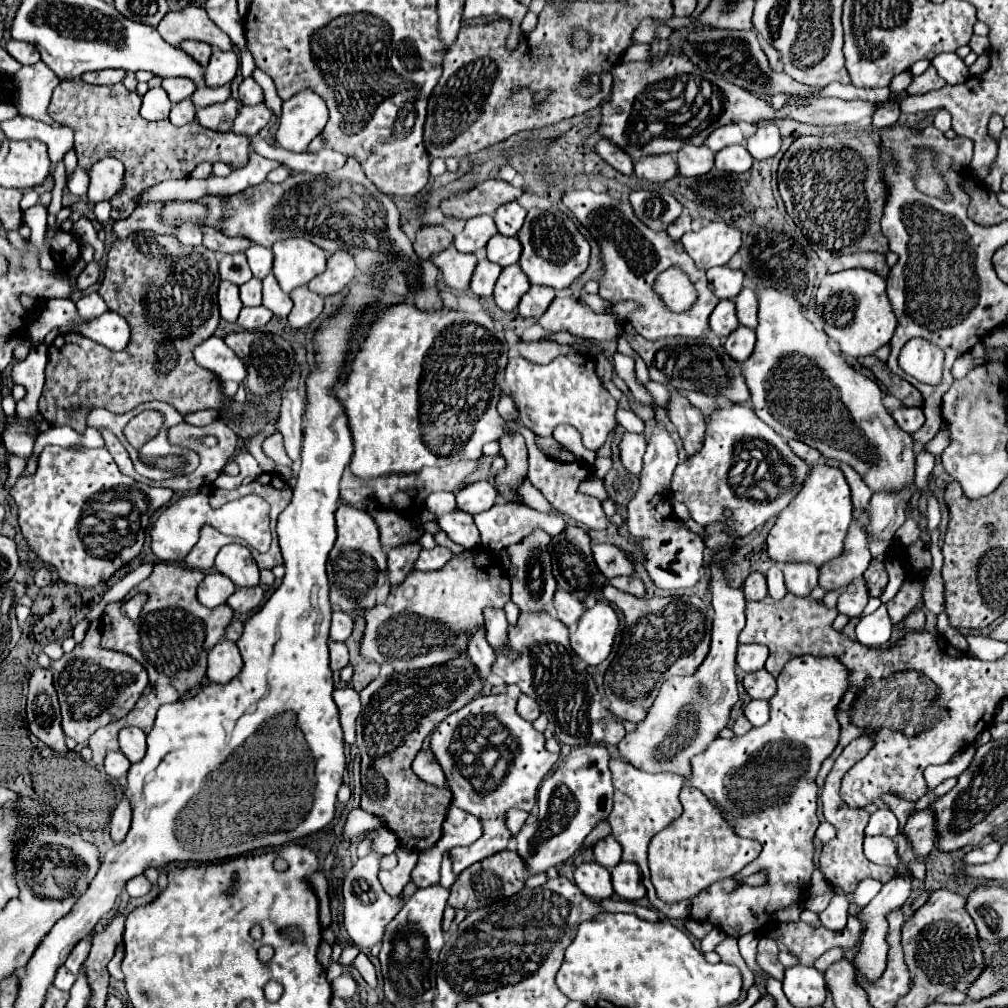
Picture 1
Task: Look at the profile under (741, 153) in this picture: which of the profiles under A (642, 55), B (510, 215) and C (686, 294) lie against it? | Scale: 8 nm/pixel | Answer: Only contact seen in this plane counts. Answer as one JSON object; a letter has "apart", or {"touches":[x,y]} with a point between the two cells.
{"A":"apart","B":"apart","C":"apart"}

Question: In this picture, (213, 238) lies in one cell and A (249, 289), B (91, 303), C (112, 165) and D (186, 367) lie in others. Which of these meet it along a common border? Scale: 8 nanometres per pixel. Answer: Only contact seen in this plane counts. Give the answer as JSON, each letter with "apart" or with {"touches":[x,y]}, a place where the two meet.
{"A":"apart","B":"apart","C":"apart","D":{"touches":[209,249]}}

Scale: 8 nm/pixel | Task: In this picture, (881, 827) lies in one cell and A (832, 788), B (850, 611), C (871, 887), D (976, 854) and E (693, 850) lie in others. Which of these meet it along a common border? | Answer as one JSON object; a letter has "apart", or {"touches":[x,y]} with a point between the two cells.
{"A":{"touches":[866,824]},"B":"apart","C":"apart","D":"apart","E":"apart"}

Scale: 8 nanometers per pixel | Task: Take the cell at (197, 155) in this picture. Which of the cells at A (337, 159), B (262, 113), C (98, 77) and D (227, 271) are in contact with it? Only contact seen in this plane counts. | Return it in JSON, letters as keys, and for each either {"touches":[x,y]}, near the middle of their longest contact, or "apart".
{"A":{"touches":[250,144]},"B":{"touches":[239,133]},"C":{"touches":[98,84]},"D":"apart"}

